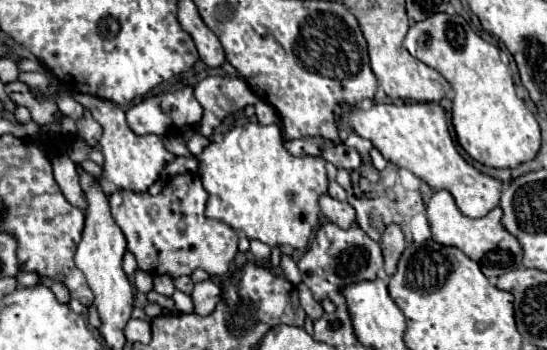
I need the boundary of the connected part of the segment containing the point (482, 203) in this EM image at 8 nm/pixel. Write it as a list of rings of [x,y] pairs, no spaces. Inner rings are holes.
[[[403,103],[403,105],[373,105],[373,109],[363,111],[363,109],[355,109],[355,107],[347,107],[343,105],[343,117],[341,117],[359,137],[369,139],[373,143],[373,147],[377,151],[381,151],[381,155],[403,169],[409,169],[415,177],[419,177],[421,181],[425,181],[431,189],[439,191],[445,189],[453,195],[459,211],[467,217],[483,217],[487,215],[493,207],[499,205],[499,197],[503,191],[503,183],[499,183],[493,177],[487,177],[483,173],[479,173],[473,165],[469,165],[457,151],[451,135],[449,135],[449,127],[447,127],[447,115],[443,111],[443,107],[439,103]]]

